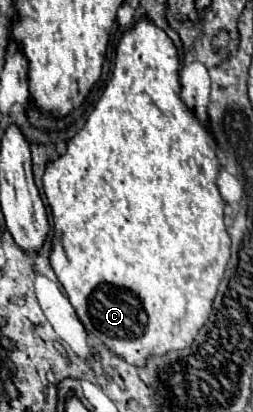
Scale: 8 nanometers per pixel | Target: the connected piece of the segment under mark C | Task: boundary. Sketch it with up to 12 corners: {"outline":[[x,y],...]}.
{"outline":[[139,20],[47,164],[51,266],[133,366],[193,344],[231,240]]}

